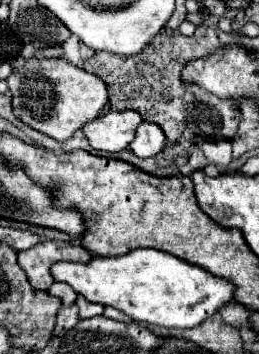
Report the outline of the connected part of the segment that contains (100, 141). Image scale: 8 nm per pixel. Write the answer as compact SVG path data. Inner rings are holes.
M132 109L108 111L88 121L82 131L94 149L116 153L130 145L130 139L134 139L134 131L140 121L142 117Z

